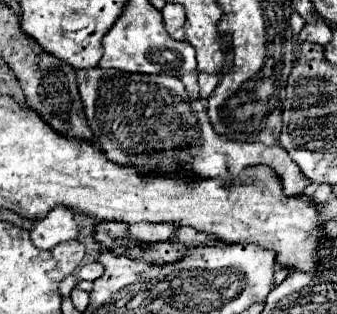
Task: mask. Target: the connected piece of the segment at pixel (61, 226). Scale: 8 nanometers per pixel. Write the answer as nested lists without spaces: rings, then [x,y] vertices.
[[[56,205],[50,209],[50,213],[44,219],[38,219],[34,223],[34,229],[30,233],[34,245],[38,249],[50,249],[58,243],[76,239],[78,225],[74,221],[74,211],[70,211],[64,205]]]

